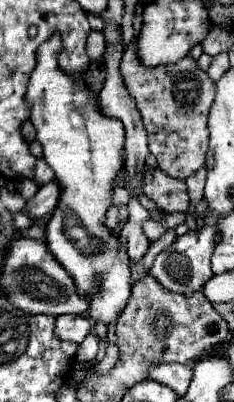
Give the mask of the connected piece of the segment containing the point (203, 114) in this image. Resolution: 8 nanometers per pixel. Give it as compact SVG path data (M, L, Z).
M135 35L123 53L121 71L149 133L149 151L155 155L157 167L165 171L165 175L173 179L187 179L205 165L209 143L207 115L215 99L215 83L203 69L197 69L197 63L191 55L179 59L177 65L161 67L145 67L139 61L141 57Z

